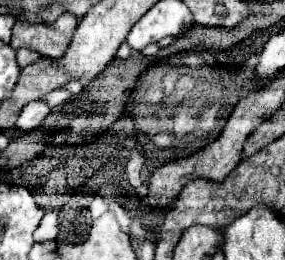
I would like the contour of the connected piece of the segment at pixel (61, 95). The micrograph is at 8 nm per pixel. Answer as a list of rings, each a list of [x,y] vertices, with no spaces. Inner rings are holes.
[[[54,89],[54,91],[50,91],[50,93],[46,93],[46,95],[42,97],[42,100],[49,107],[56,107],[56,105],[64,103],[66,99],[70,99],[70,93],[68,93],[68,91],[62,91],[62,89]]]

